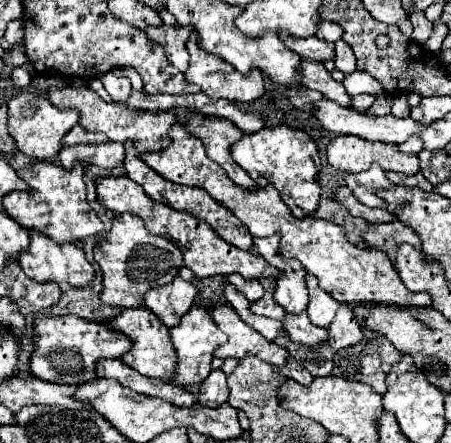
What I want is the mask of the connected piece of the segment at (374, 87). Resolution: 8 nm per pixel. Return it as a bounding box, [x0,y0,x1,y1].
[342,70,386,96]

